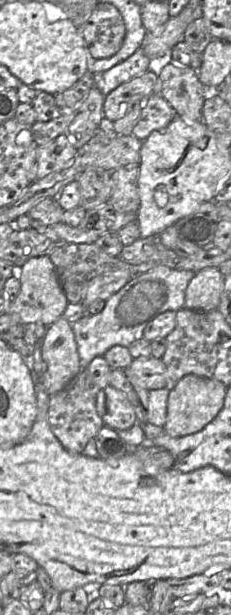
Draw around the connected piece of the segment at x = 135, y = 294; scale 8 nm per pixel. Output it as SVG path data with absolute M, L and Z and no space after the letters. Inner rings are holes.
M156 266L136 275L118 292L110 296L99 314L86 314L72 323L81 369L88 369L96 356L115 345L129 345L143 338L144 328L165 311L178 311L185 307L185 293L189 282L195 276L190 270L176 270L167 266Z

